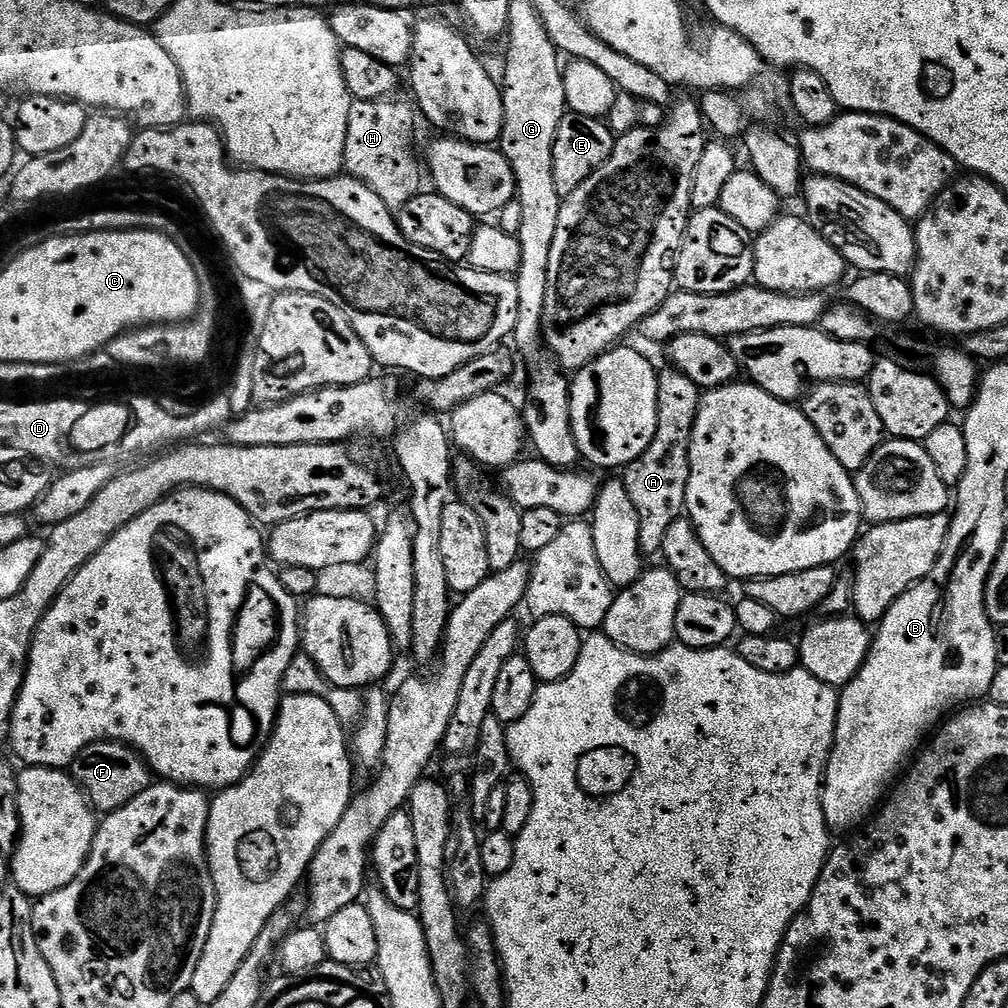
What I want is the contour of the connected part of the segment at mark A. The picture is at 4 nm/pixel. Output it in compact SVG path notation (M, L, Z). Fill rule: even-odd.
M671 366L665 369L656 378L658 426L654 438L644 453L622 472L630 502L634 502L634 510L638 510L640 551L648 558L660 552L666 530L670 530L670 525L685 515L686 486L690 482L690 438L702 399L701 388L690 382L686 374Z

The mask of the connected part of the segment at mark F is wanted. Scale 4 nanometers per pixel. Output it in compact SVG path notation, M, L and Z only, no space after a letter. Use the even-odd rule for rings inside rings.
M99 740L86 746L72 760L70 774L92 803L93 809L100 814L107 814L126 806L126 802L138 798L138 794L147 790L148 785L154 780L143 756L127 744L120 744L116 740Z

